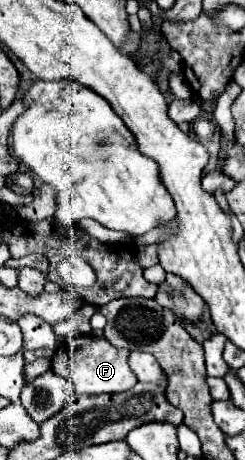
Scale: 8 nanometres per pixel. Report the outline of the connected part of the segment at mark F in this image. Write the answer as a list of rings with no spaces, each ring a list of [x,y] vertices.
[[[79,336],[69,342],[71,348],[71,364],[67,372],[67,380],[71,380],[75,394],[115,394],[131,390],[137,384],[135,374],[127,366],[129,350],[115,348],[107,338],[97,336]]]

